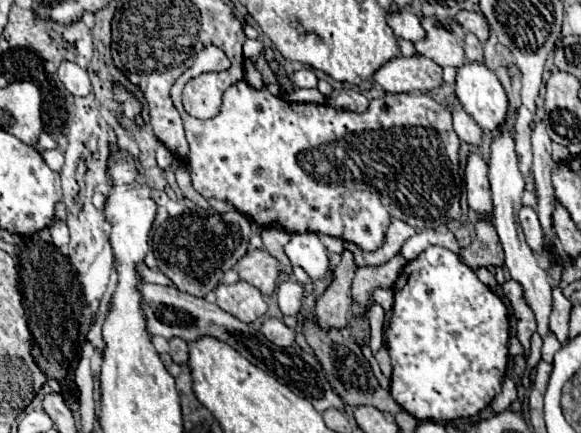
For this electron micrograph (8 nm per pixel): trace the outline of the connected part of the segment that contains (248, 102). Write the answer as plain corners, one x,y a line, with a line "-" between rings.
214,45
204,47
202,53
198,53
194,65
182,77
178,77
178,81
172,85
172,91
170,91
172,103
184,121
186,139
190,143
188,167
190,167
192,185
202,197
206,197
206,199
214,197
214,199
232,203
236,211
240,211
252,223
258,223
264,229
276,227
276,229
284,229
288,233
324,233
324,235
332,235
332,237
342,239
342,241
350,241
350,243
358,245
362,251
376,251
378,247
382,247
384,235
386,235
386,229
388,229
392,217
402,219
402,221
410,223
412,227
418,227
418,231
436,229
438,225
446,225
452,219
460,219
460,195
462,195
462,183
464,181
460,175
458,149
460,149
462,141
452,127
452,113
448,111
448,107
436,103
432,97
428,97
424,93
388,93
382,99
372,99
370,107
364,113
354,113
354,111
336,111
330,105
318,105
318,103
288,103
288,101
274,97
266,87
252,89
246,81
240,81
224,93
222,111
218,113
218,117
214,117
210,121
200,121
200,119
196,119
184,111
180,97
182,97
182,87
186,85
186,75
202,75
202,73
210,71
210,67
220,67
220,69
230,67
230,61
226,61
226,55

